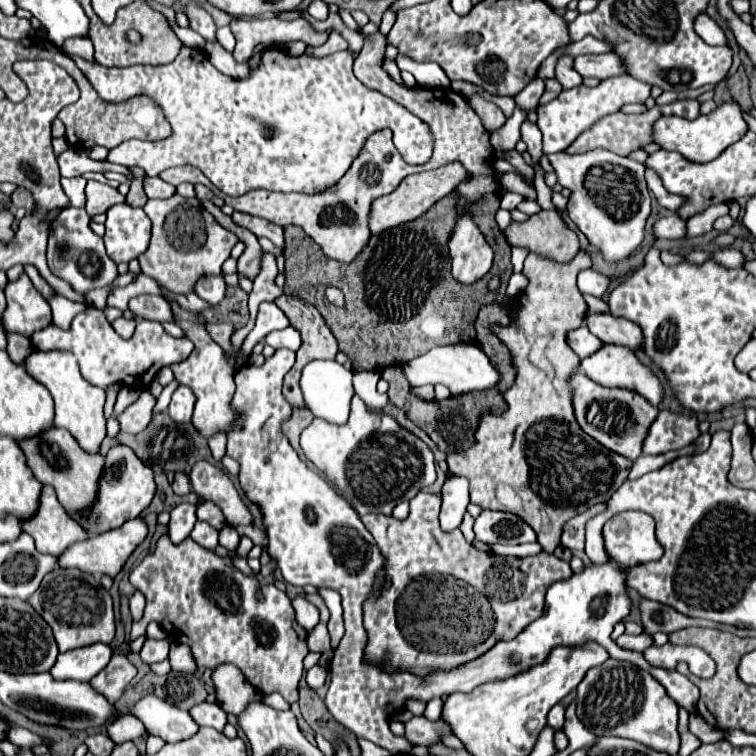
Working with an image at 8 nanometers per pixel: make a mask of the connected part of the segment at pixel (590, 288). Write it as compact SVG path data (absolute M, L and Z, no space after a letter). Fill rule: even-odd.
M585 269L579 273L579 291L591 293L595 297L601 297L607 291L609 279L603 273L597 273L593 269Z

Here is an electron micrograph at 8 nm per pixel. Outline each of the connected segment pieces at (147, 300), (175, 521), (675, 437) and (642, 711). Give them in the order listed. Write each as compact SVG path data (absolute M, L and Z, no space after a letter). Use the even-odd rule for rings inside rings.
M157 295L133 297L129 301L129 311L135 315L135 319L151 319L157 323L175 321L171 305L163 297L157 297Z
M181 503L171 511L171 521L169 521L169 539L173 543L181 543L183 539L189 537L193 525L195 525L195 505Z
M661 411L643 441L645 455L661 455L673 449L681 449L699 437L697 417Z
M607 659L603 665L589 669L585 679L577 687L577 717L597 737L627 737L655 751L667 751L669 755L677 755L677 713L679 707L667 695L665 687L633 663Z

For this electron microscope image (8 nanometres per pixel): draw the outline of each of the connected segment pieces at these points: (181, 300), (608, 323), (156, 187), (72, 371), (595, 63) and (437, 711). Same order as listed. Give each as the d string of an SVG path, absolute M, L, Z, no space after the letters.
M162 286L162 296L175 300L175 303L177 303L181 309L191 311L191 313L199 313L205 309L209 309L209 305L207 305L203 299L199 299L194 293L177 295Z
M589 313L585 315L585 325L593 335L597 335L603 343L613 345L625 345L629 349L641 347L641 329L637 323L615 317L611 313Z
M143 177L143 187L149 199L167 199L173 195L173 185L161 181L159 177Z
M35 349L25 361L25 369L31 373L33 379L43 383L55 403L55 427L67 429L73 439L79 443L79 447L87 453L97 453L101 441L105 439L105 417L103 417L103 405L105 405L105 391L87 383L79 371L77 359L69 351L39 351Z
M615 53L579 55L575 57L575 71L583 77L597 77L597 79L607 79L607 77L627 73L621 55L615 55Z
M434 698L426 704L424 716L430 721L435 721L441 716L441 709L443 707L443 700L441 698Z

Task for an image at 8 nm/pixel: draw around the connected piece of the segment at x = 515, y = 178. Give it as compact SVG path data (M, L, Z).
M514 172L501 174L500 185L508 191L521 194L525 199L537 200L537 194L534 188L529 187L519 175Z

